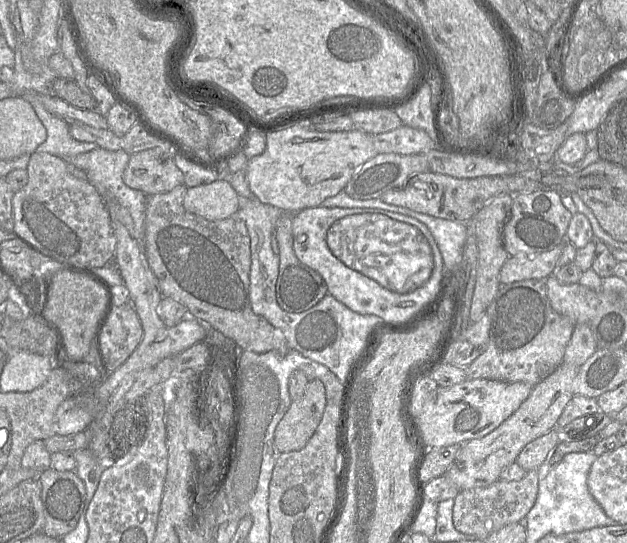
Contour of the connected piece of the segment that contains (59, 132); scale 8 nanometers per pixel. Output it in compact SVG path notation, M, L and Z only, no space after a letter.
M24 97L33 107L47 131L47 138L36 150L60 158L73 157L99 148L95 143L81 142L72 137L70 126L61 118L48 112L35 97Z

